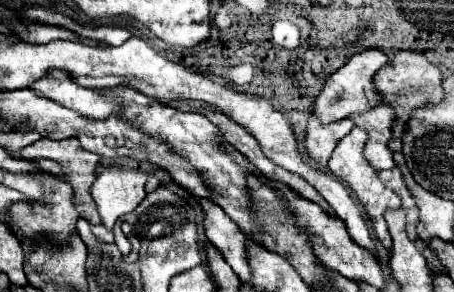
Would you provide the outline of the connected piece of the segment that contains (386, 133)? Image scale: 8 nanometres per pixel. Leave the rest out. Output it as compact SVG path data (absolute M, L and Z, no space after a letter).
M380 103L372 111L352 115L352 119L356 121L358 127L368 131L368 141L366 141L366 147L364 147L364 155L372 163L372 167L376 171L392 169L394 159L392 159L392 153L388 151L388 141L392 137L392 123L396 119L394 107L388 105L388 103L386 105Z

